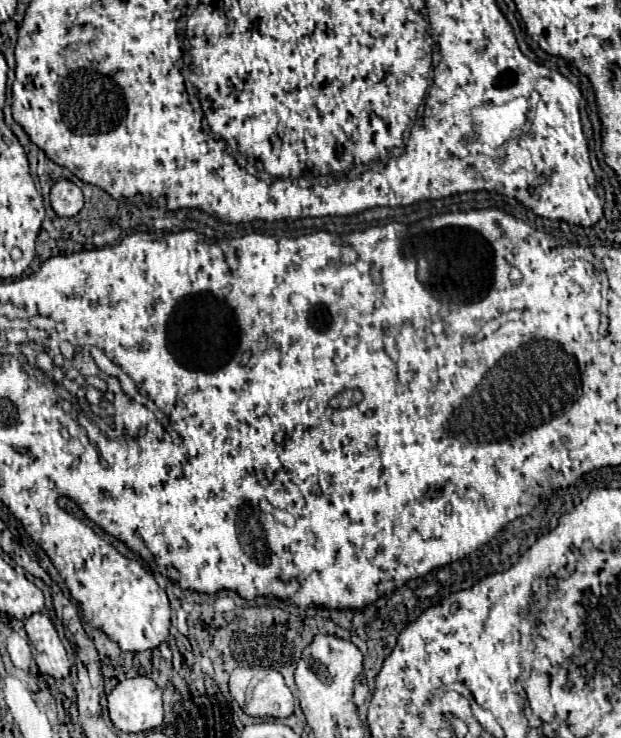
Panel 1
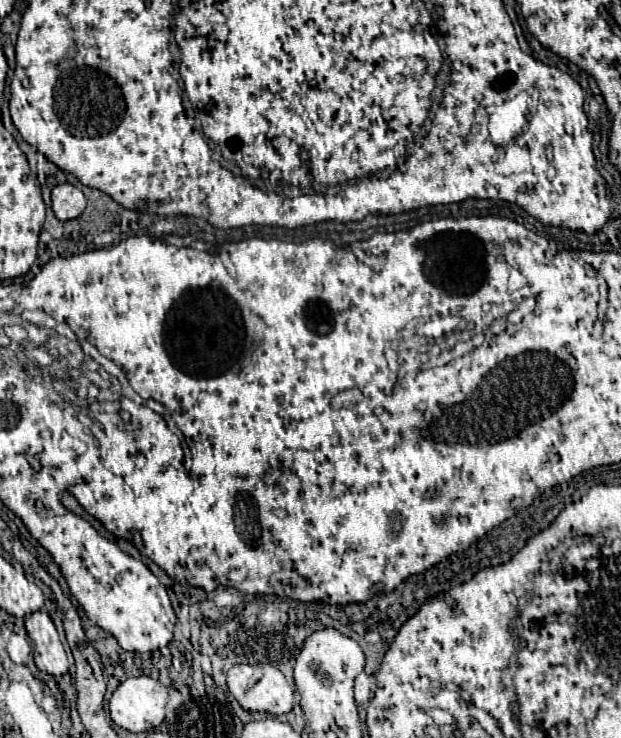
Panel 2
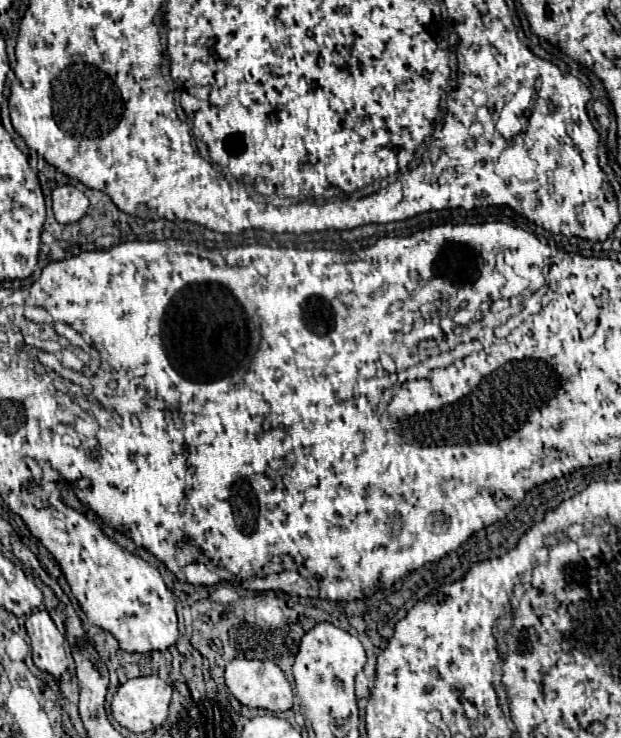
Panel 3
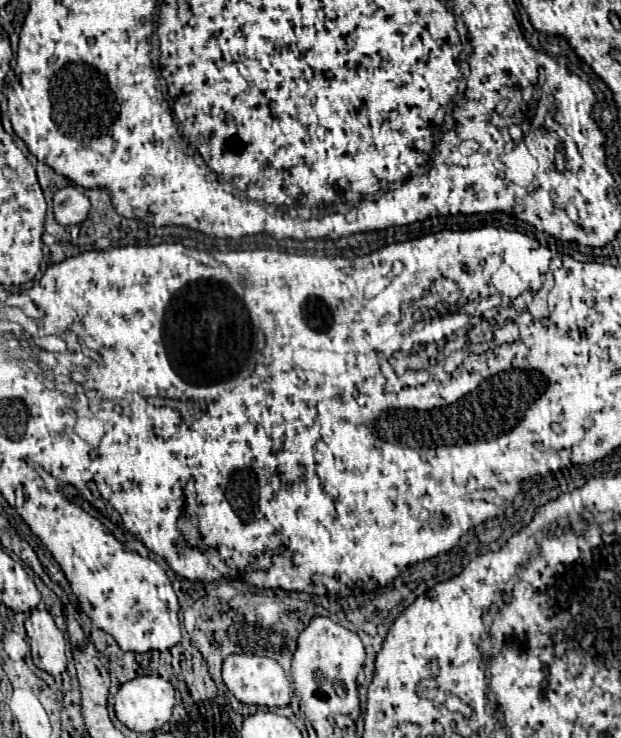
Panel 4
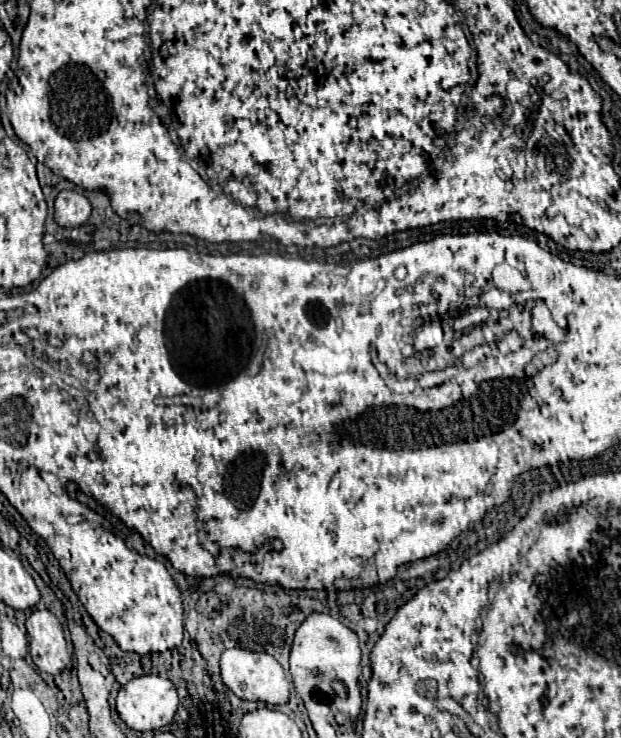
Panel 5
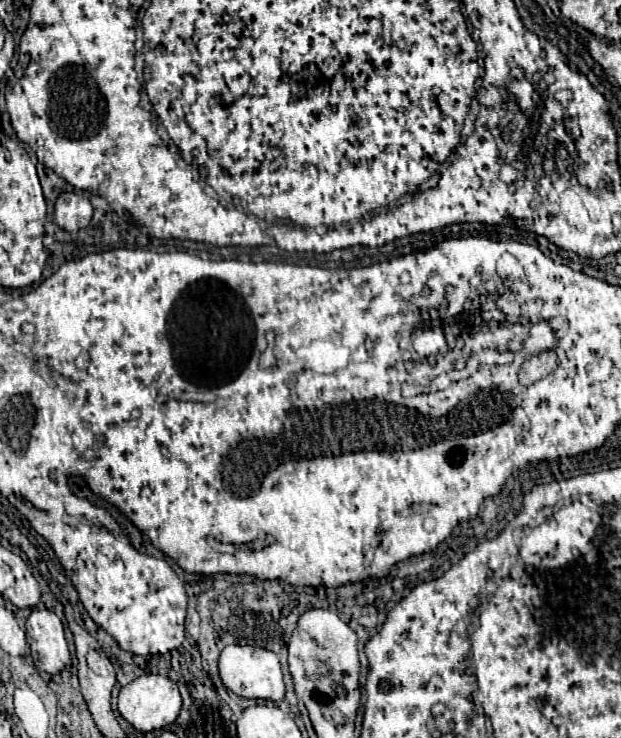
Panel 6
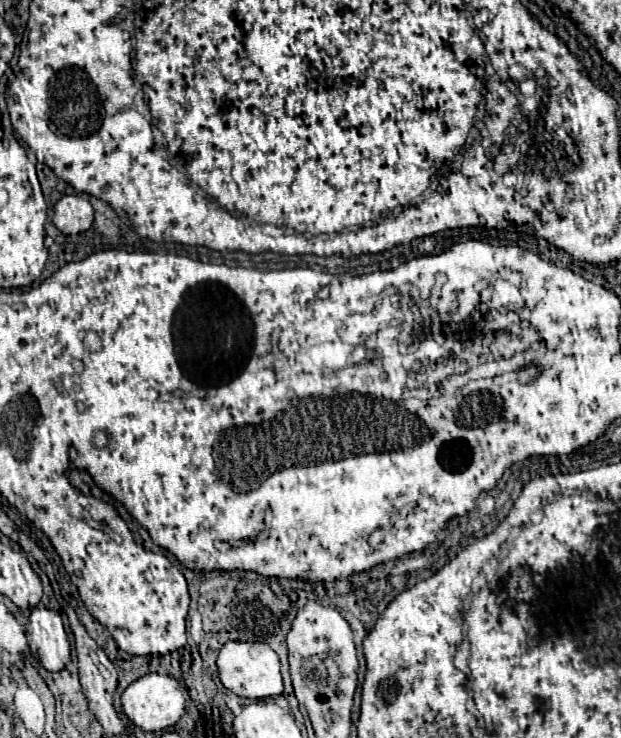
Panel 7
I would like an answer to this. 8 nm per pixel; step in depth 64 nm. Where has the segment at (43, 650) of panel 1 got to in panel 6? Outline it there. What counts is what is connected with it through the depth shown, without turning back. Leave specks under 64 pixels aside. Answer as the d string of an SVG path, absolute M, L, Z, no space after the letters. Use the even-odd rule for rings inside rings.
M34 608L25 624L26 638L32 654L38 654L36 668L58 674L70 664L70 652L64 638L62 621L52 610Z

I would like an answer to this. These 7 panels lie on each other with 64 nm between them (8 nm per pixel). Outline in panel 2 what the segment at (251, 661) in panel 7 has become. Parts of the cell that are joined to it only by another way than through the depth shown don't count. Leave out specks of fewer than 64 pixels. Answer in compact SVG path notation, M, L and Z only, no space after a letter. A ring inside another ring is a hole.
M238 664L228 672L228 690L240 702L246 712L264 714L286 714L294 706L294 692L288 686L284 674L270 664Z

